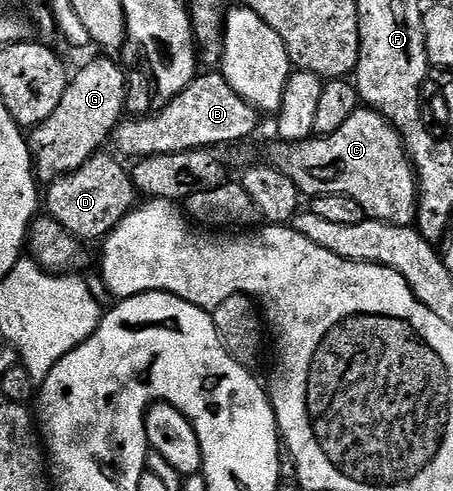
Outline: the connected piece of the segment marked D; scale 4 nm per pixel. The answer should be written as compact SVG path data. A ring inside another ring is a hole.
M105 150L95 153L90 160L83 162L83 166L79 166L79 170L52 181L48 185L49 193L43 196L43 208L47 215L79 242L104 241L139 203L139 193L132 175L121 169L122 161L116 155L108 156L107 153Z

